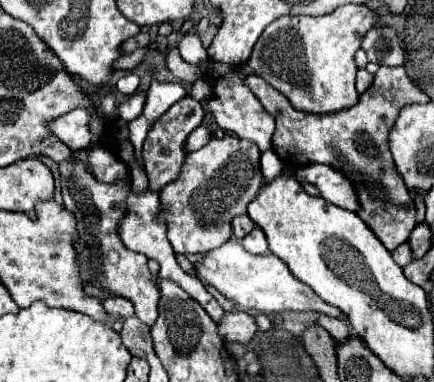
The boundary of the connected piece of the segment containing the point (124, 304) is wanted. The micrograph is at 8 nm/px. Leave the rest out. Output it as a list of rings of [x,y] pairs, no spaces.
[[[122,297],[106,299],[104,301],[104,309],[106,309],[106,313],[114,313],[114,315],[120,315],[120,317],[132,317],[134,315],[132,301],[126,301]]]

